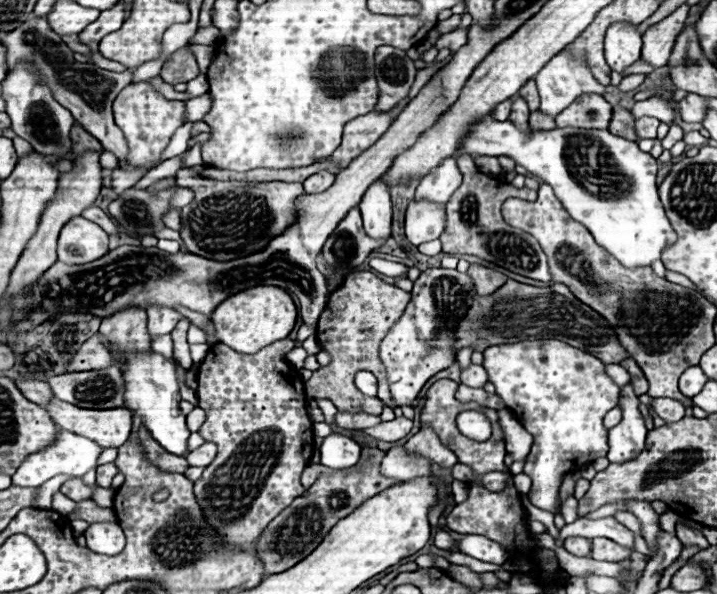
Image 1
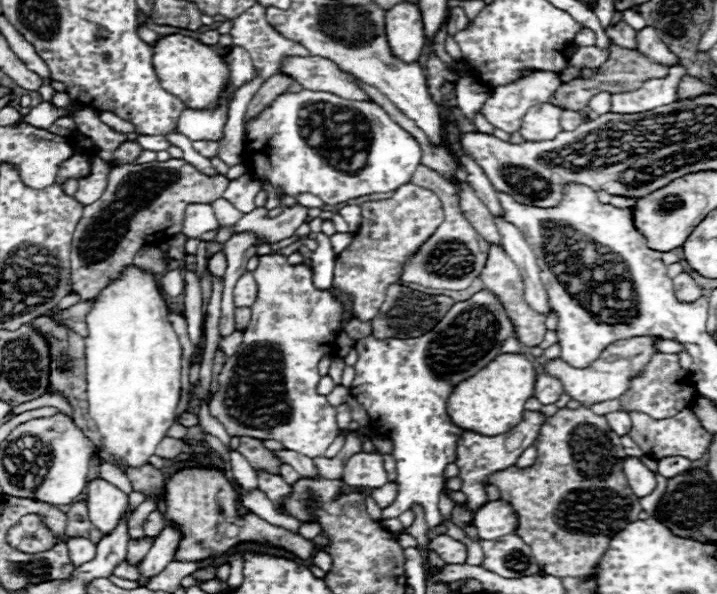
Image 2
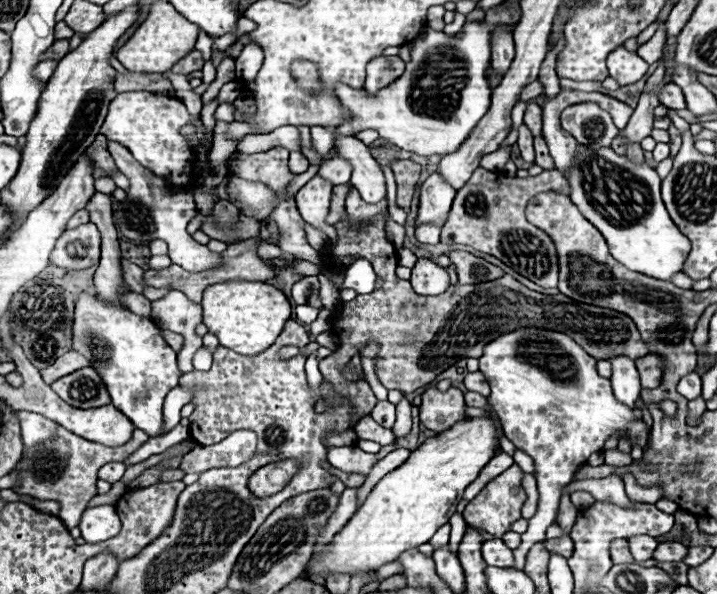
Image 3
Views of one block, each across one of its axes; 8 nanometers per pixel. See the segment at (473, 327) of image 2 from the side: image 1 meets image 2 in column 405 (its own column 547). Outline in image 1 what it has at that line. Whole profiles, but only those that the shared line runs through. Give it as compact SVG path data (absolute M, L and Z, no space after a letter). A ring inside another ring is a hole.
M524 340L524 342L516 342L516 344L490 346L490 348L484 350L484 364L482 364L482 366L486 368L488 380L496 386L496 394L504 400L506 408L512 410L512 412L516 414L516 418L522 422L522 426L534 436L534 446L532 446L530 454L526 456L526 464L524 464L524 474L528 474L528 476L532 478L532 504L538 506L540 510L558 510L558 488L560 488L562 476L568 474L570 470L574 470L576 466L584 466L584 464L588 464L588 462L594 462L596 458L606 456L606 452L608 452L608 450L606 450L606 448L608 448L608 436L606 436L606 428L604 428L602 420L604 420L604 414L606 414L610 408L616 406L618 386L606 376L604 364L602 364L598 358L594 358L594 356L590 356L590 354L586 354L586 352L582 352L582 350L578 350L578 348L570 346L570 344L566 344L566 342L560 342L560 340Z

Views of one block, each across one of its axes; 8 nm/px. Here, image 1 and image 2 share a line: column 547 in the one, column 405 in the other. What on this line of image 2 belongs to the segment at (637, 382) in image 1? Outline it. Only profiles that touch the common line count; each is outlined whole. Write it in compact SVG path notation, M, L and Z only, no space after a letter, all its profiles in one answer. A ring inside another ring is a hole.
M392 284L392 286L388 286L386 300L384 300L380 312L374 316L372 324L352 318L346 322L344 332L352 340L360 340L370 334L376 338L418 338L418 336L430 332L444 318L448 308L452 308L452 304L454 304L454 300L450 296L432 296L432 294L424 294L418 290L410 290L400 284Z

